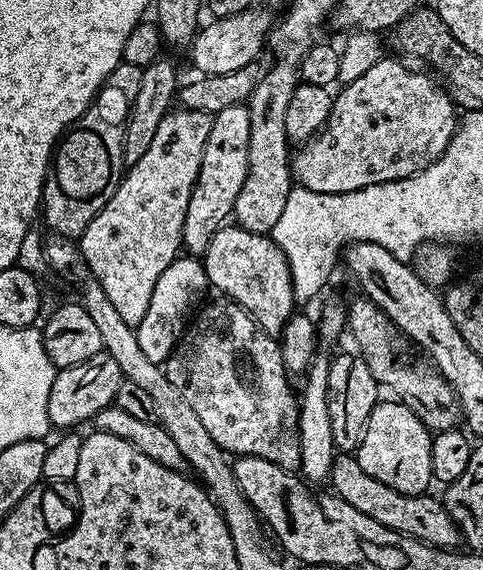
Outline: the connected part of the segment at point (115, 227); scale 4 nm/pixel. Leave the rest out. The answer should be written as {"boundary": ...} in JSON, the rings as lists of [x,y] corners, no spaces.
{"boundary":[[[171,109],[160,120],[156,136],[148,152],[140,160],[129,163],[112,200],[88,224],[80,245],[90,271],[100,280],[100,288],[116,308],[124,324],[138,327],[148,312],[152,288],[160,280],[160,272],[179,257],[182,245],[184,212],[200,172],[204,144],[212,132],[212,117],[195,110]]]}

